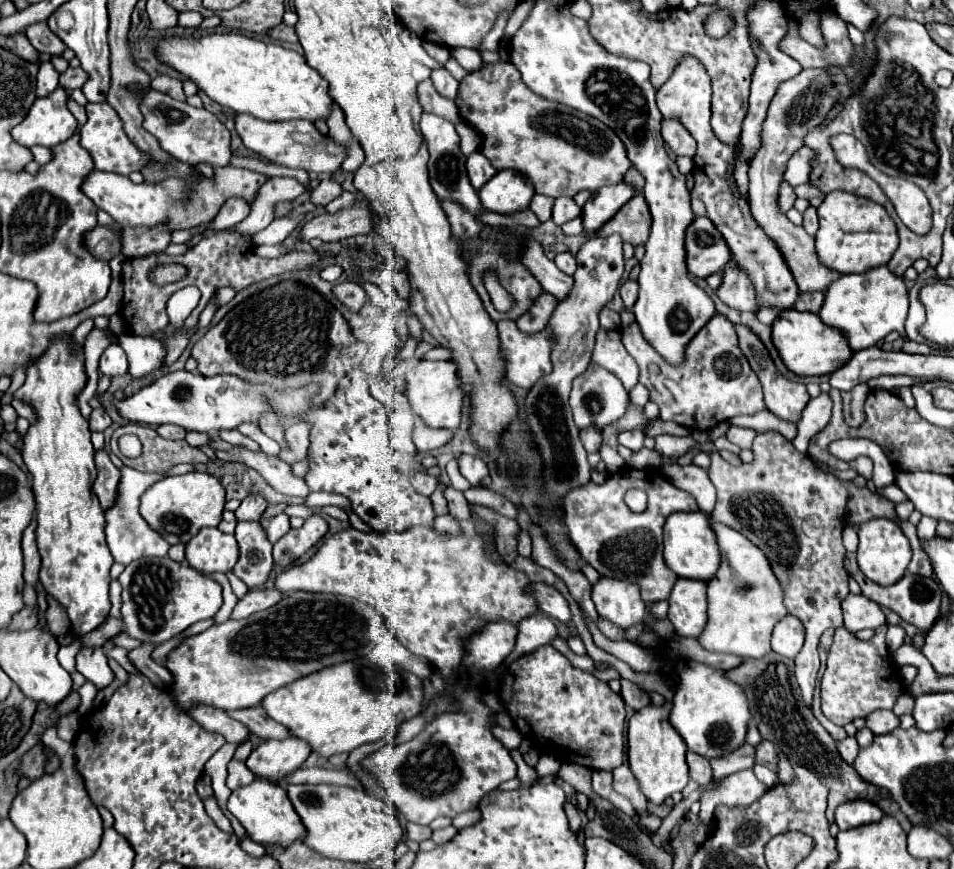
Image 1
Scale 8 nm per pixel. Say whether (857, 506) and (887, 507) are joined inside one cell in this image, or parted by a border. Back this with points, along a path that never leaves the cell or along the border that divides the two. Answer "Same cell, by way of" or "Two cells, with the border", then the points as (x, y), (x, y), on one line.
Same cell, by way of (861, 504)

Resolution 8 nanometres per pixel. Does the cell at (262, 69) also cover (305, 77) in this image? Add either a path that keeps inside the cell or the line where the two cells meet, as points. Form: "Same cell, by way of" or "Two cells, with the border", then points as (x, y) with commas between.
Same cell, by way of (283, 71)

